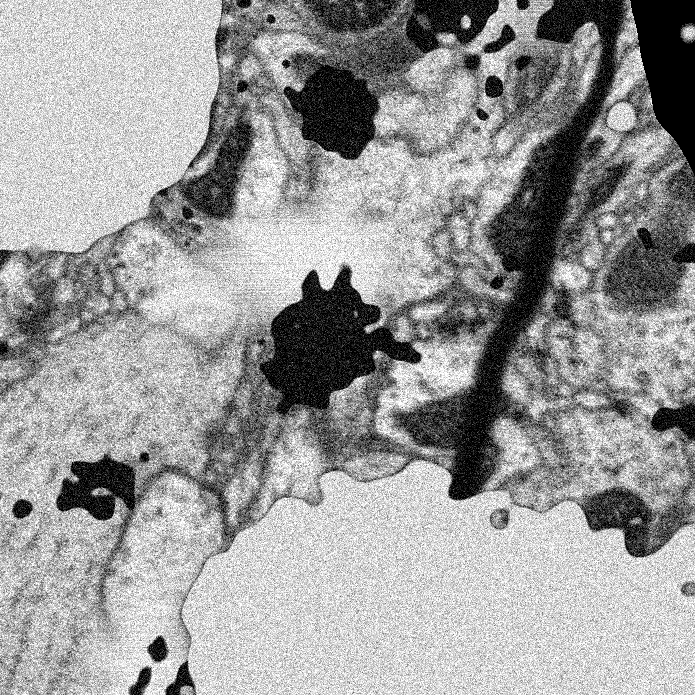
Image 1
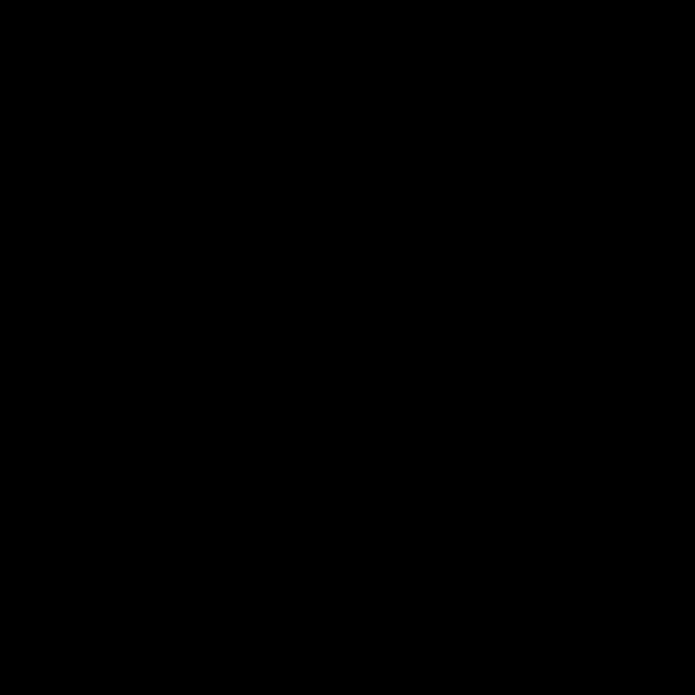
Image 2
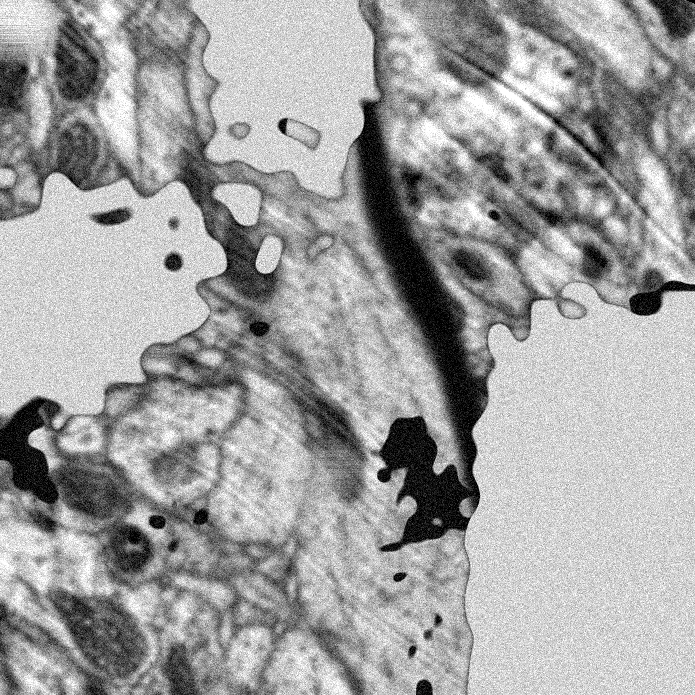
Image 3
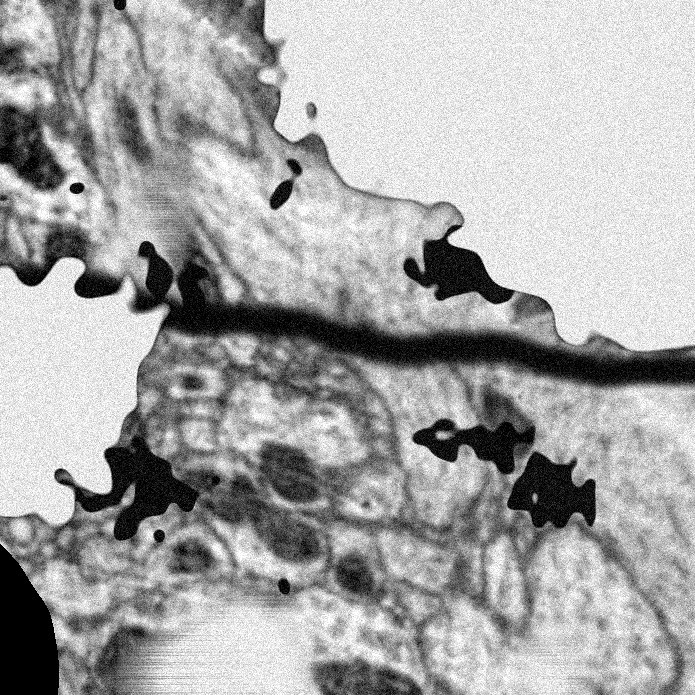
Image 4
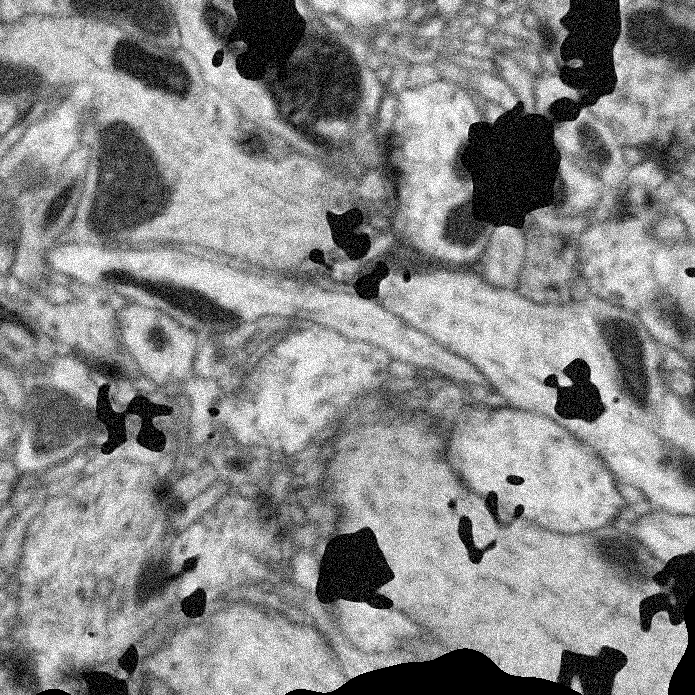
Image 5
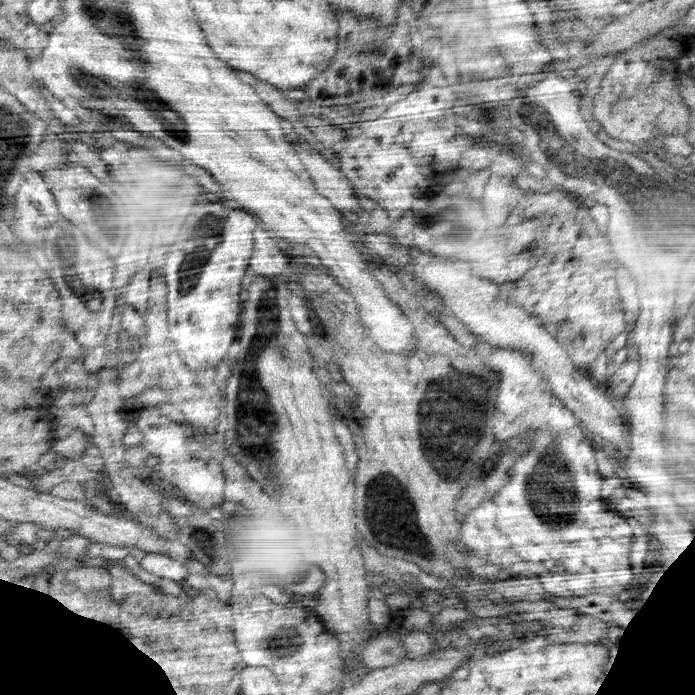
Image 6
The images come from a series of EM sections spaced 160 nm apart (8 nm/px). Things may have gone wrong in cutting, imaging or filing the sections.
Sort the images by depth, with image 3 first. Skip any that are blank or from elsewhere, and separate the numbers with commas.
3, 4, 1, 5, 6

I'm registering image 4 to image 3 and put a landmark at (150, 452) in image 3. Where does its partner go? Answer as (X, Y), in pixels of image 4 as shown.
(352, 491)

